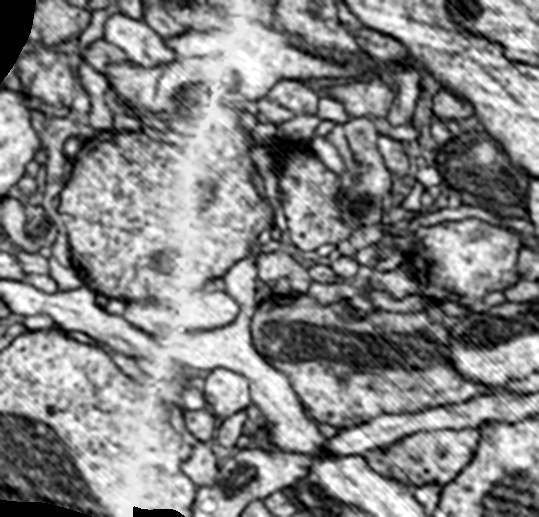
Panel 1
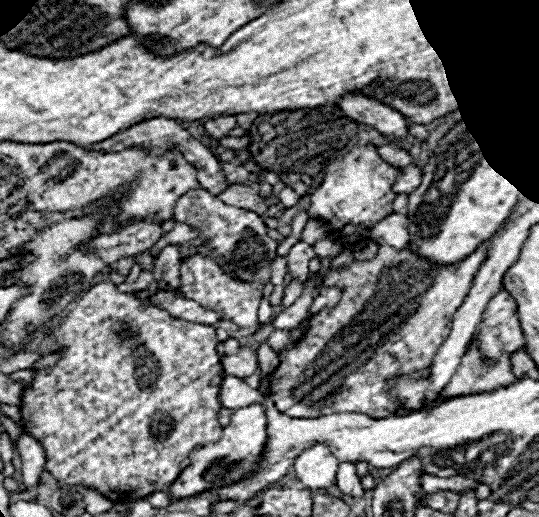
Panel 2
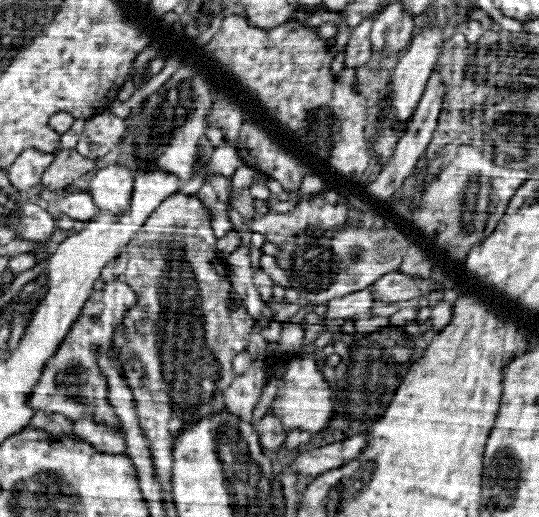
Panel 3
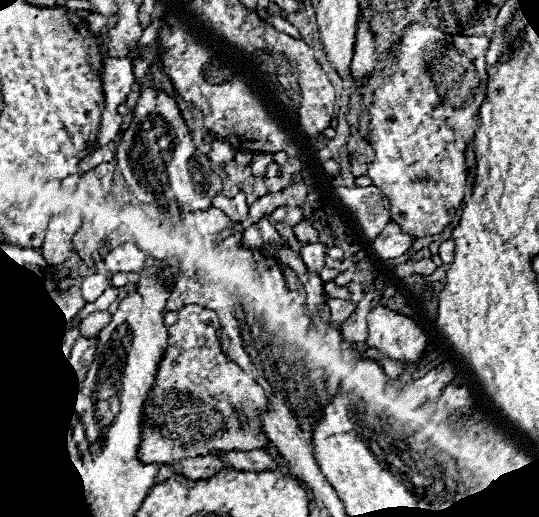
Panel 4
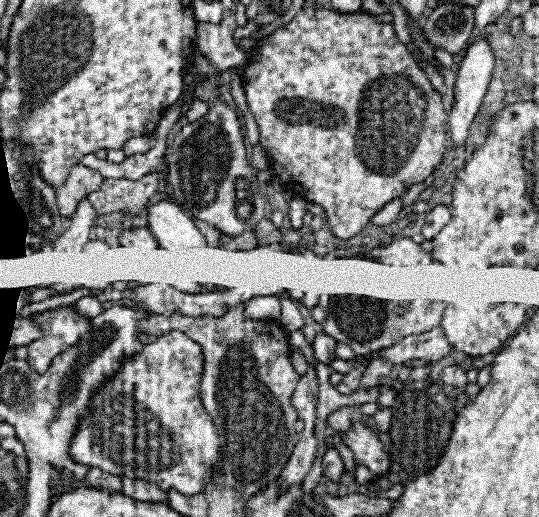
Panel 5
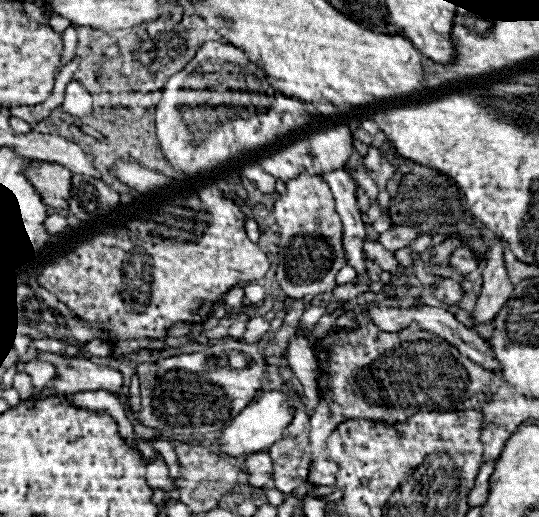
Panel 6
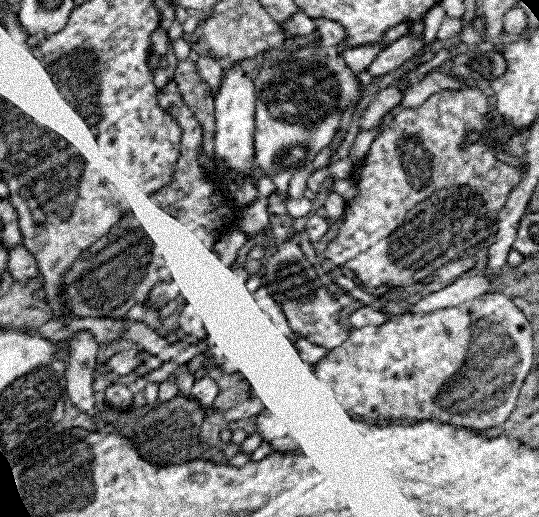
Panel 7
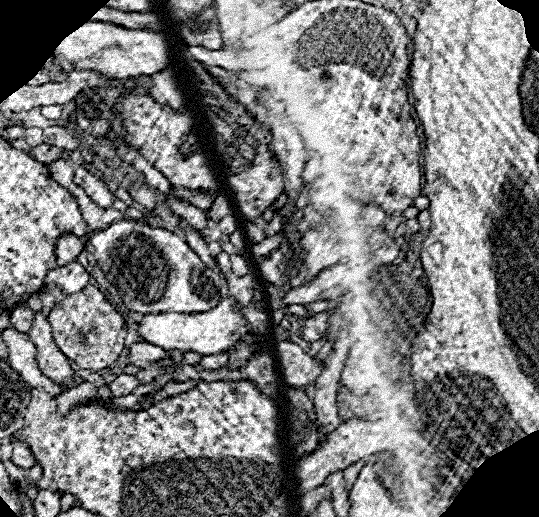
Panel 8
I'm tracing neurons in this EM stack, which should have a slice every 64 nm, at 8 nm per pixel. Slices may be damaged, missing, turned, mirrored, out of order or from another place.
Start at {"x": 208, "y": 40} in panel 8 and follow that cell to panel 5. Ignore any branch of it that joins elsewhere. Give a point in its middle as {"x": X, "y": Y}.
{"x": 450, "y": 26}

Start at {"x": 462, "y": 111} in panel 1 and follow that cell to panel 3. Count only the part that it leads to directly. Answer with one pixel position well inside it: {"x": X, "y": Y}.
{"x": 442, "y": 315}

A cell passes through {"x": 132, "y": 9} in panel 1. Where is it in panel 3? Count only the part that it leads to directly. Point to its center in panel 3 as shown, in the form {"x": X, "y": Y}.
{"x": 473, "y": 31}

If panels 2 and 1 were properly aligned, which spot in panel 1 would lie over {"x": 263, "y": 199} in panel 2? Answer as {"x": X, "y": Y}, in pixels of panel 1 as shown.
{"x": 410, "y": 184}

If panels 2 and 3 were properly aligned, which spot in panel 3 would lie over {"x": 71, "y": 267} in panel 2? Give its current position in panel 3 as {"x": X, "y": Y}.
{"x": 391, "y": 154}

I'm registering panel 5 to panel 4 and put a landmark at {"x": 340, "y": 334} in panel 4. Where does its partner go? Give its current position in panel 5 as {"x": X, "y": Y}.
{"x": 320, "y": 422}

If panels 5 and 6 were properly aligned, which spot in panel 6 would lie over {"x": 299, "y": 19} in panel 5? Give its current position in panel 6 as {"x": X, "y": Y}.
{"x": 41, "y": 279}

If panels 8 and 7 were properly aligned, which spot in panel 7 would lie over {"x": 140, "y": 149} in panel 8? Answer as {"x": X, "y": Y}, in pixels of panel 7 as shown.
{"x": 421, "y": 108}

